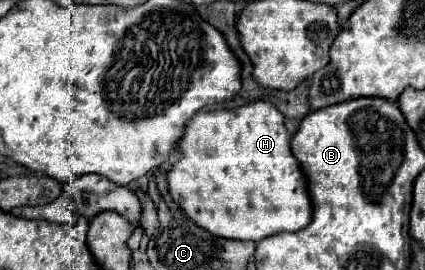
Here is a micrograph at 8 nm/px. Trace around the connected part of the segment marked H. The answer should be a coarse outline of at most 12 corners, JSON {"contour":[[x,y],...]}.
{"contour":[[269,101],[199,111],[167,173],[217,237],[311,221],[285,117]]}

